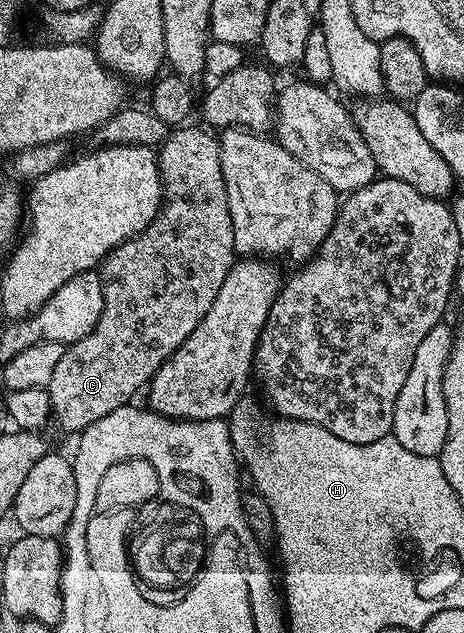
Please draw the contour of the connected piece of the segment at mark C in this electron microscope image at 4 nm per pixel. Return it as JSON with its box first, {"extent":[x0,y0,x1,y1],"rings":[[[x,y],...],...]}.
{"extent":[47,125,238,433],"rings":[[[180,125],[175,129],[169,130],[167,137],[158,147],[158,162],[160,164],[160,184],[164,186],[164,197],[160,205],[160,211],[154,217],[152,223],[142,233],[138,233],[132,239],[125,241],[121,247],[115,247],[112,252],[104,258],[104,262],[98,268],[98,274],[102,281],[102,317],[98,317],[98,325],[86,337],[82,337],[77,343],[69,343],[64,348],[62,358],[59,359],[57,367],[54,369],[54,377],[50,377],[47,385],[48,396],[52,402],[50,408],[54,416],[54,423],[57,423],[64,431],[79,433],[94,425],[98,417],[112,415],[114,409],[129,406],[136,394],[143,392],[151,383],[156,370],[173,355],[186,341],[190,333],[206,317],[214,297],[218,297],[218,289],[222,289],[222,281],[226,281],[226,273],[230,273],[233,263],[238,256],[234,245],[234,225],[230,221],[230,205],[226,201],[226,181],[222,181],[222,157],[220,156],[219,138],[211,130],[203,129],[199,131],[193,125]]]}

